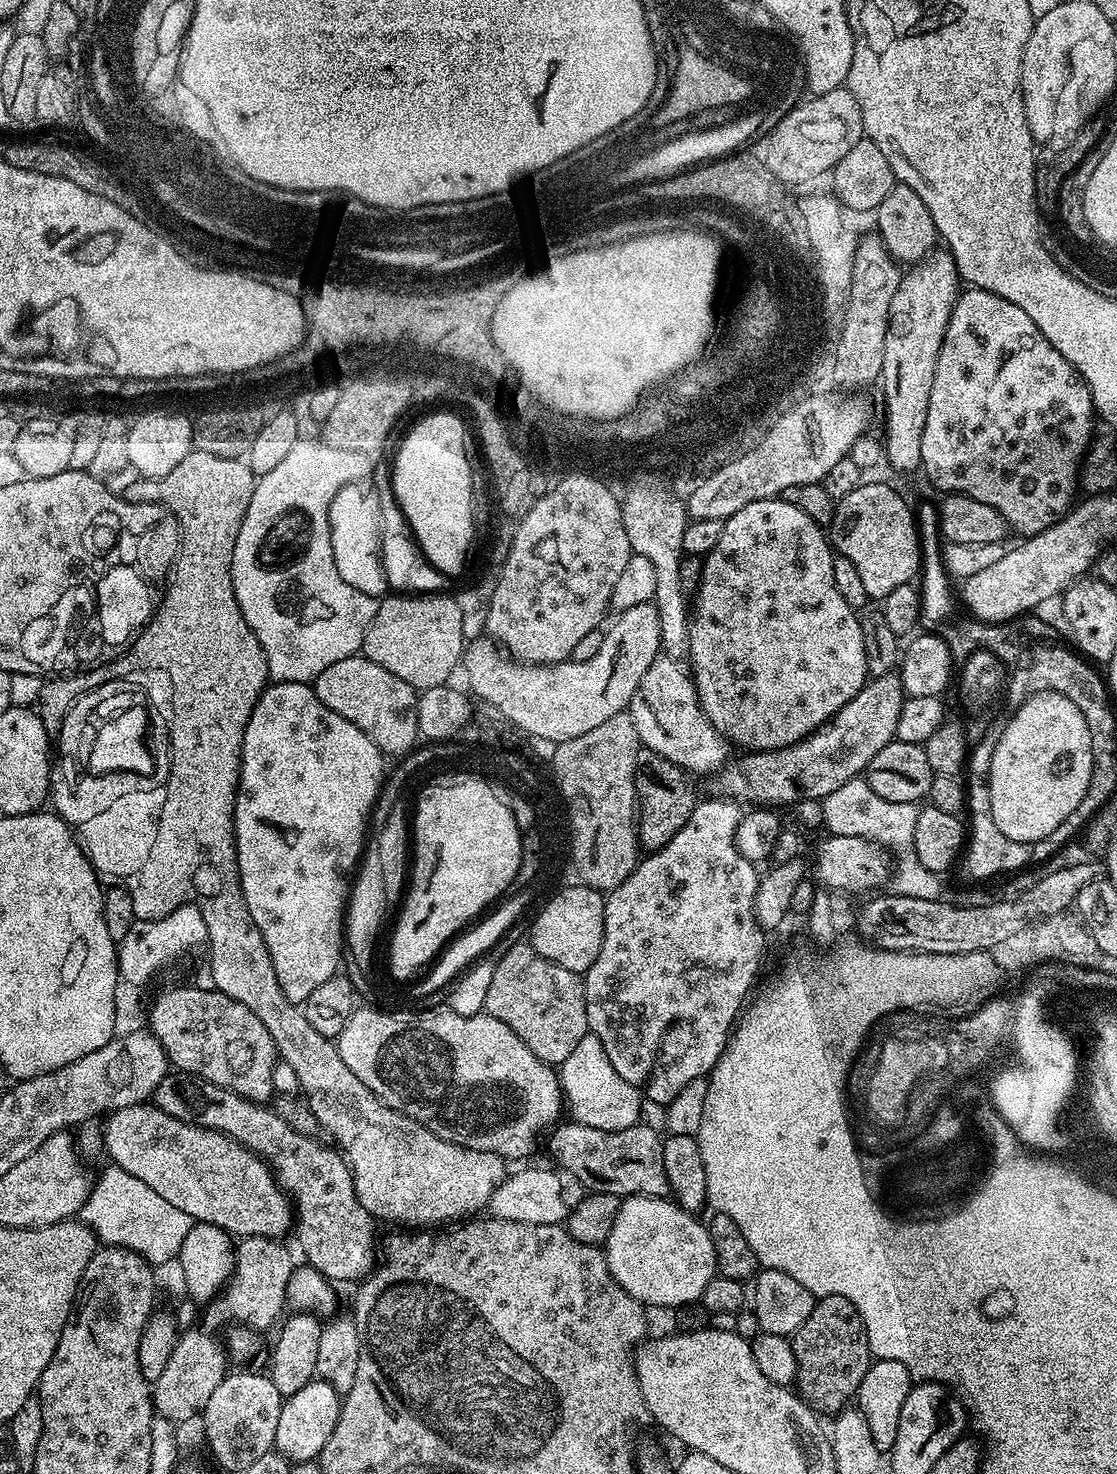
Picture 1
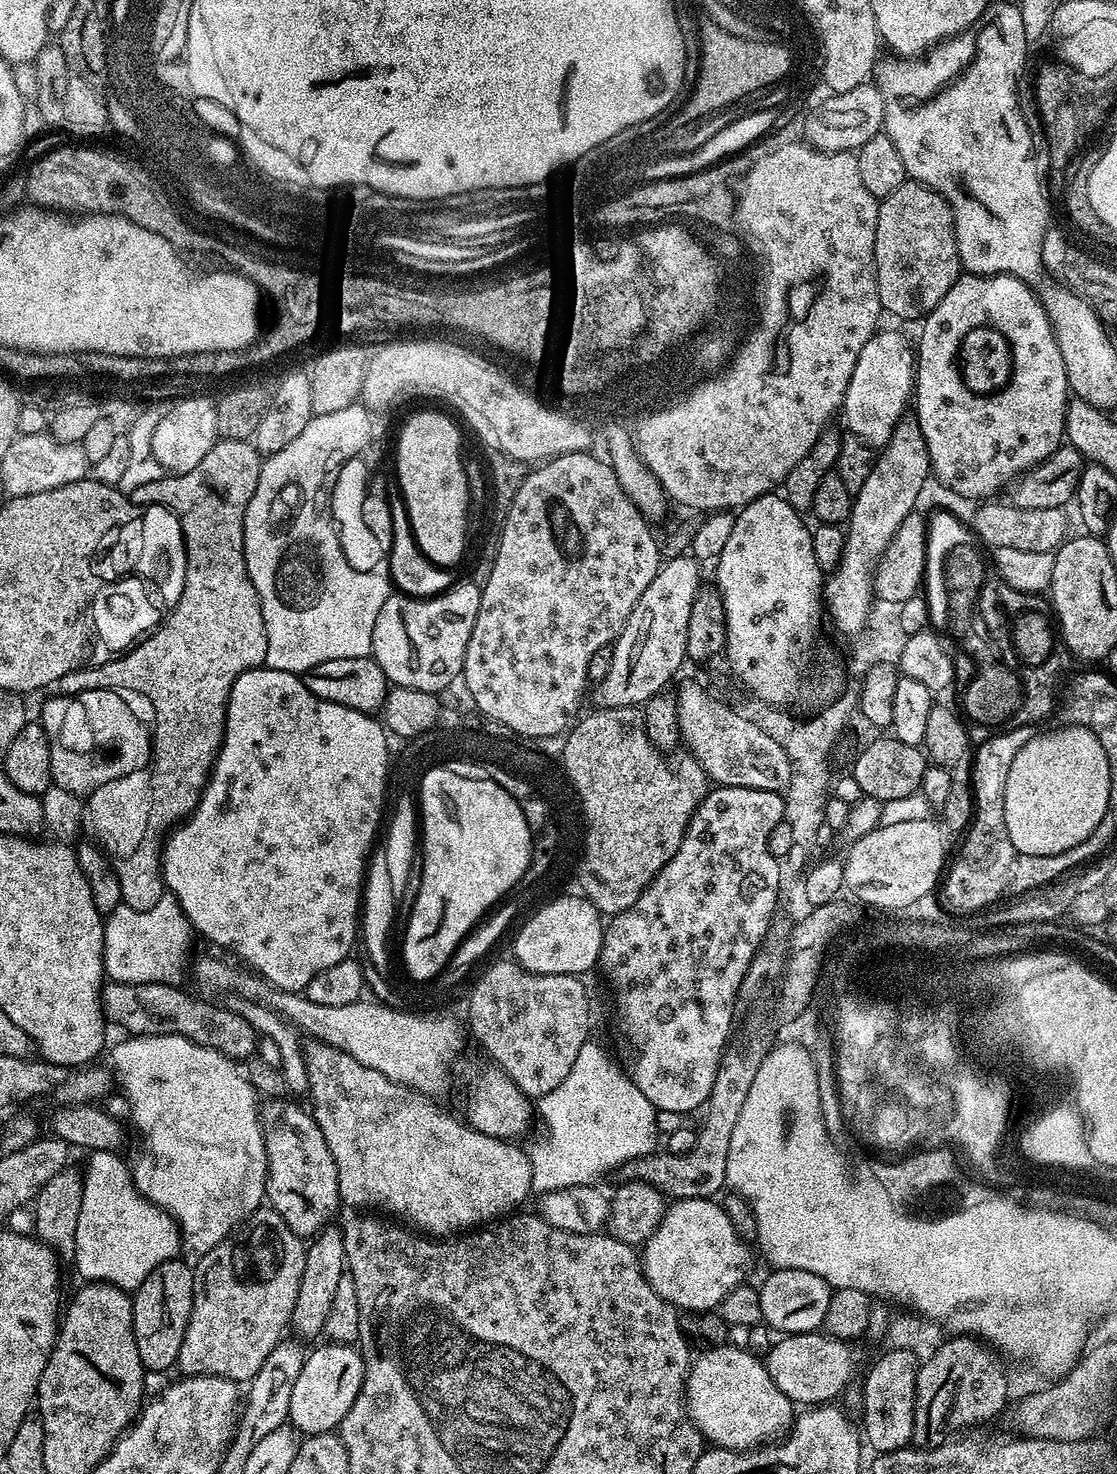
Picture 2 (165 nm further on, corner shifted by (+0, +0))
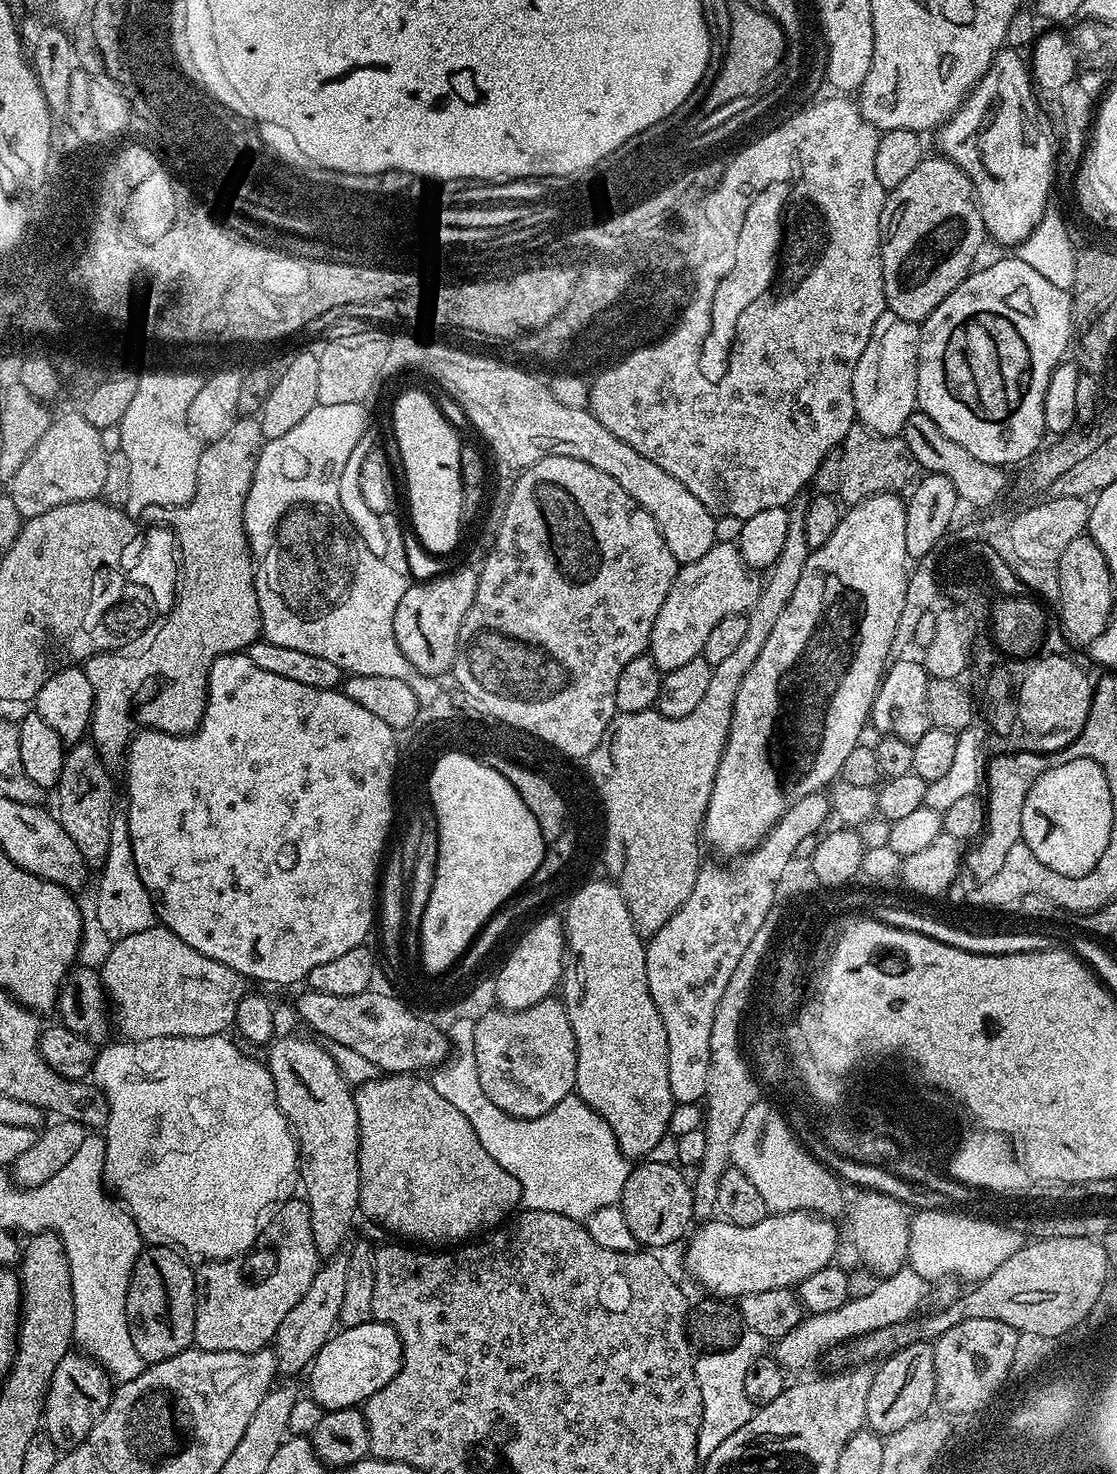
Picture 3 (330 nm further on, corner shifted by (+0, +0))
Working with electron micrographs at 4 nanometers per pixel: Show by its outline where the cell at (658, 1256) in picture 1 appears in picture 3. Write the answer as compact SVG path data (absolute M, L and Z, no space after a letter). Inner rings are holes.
M777 1212L775 1214L769 1214L762 1222L758 1222L758 1226L734 1226L723 1218L713 1218L701 1223L691 1233L690 1239L687 1241L687 1244L689 1243L688 1272L712 1296L734 1296L734 1298L741 1298L750 1294L758 1294L759 1291L778 1290L779 1288L795 1289L806 1278L810 1278L812 1274L818 1274L818 1270L829 1267L835 1261L832 1259L836 1256L836 1228L828 1220L831 1219L827 1215L814 1212Z

